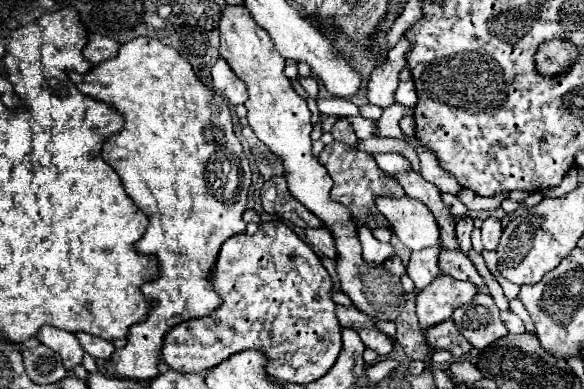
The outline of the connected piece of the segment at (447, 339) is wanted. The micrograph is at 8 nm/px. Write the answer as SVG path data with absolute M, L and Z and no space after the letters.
M446 320L444 324L436 324L436 328L428 328L426 340L428 344L432 344L432 348L450 350L456 358L464 356L472 348L468 340L458 332L452 320Z

